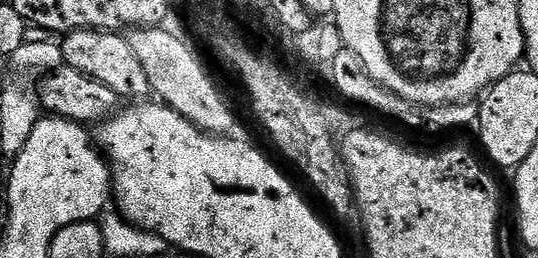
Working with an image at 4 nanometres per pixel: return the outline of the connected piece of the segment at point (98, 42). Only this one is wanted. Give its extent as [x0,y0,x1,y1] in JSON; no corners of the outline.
[59,30,151,102]

